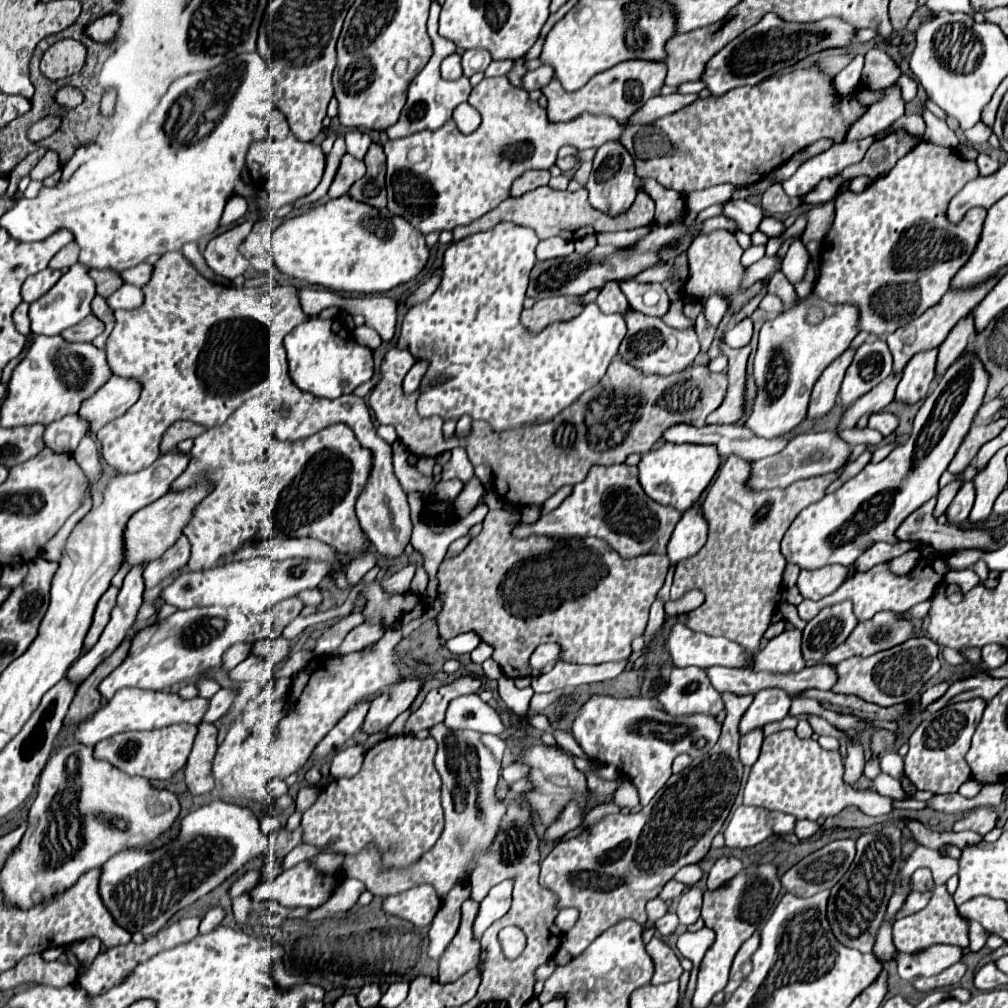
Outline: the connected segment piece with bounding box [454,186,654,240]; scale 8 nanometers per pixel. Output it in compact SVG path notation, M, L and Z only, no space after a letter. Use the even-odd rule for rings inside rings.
M542 186L538 190L526 192L520 198L508 198L508 200L504 200L496 210L480 216L470 226L458 226L454 230L454 240L464 240L470 234L490 230L492 226L496 226L500 222L500 218L514 218L512 220L514 224L528 226L528 228L536 230L536 234L538 234L540 240L550 238L550 236L578 240L578 236L586 236L588 232L612 232L612 230L632 230L632 228L640 228L640 226L650 226L654 222L654 202L644 192L638 192L634 204L630 206L630 210L626 214L622 214L620 218L608 218L606 214L600 214L598 210L594 210L588 204L588 192L586 192L586 188L580 188L576 192L568 192L568 190L556 192L556 190L550 190L548 186Z

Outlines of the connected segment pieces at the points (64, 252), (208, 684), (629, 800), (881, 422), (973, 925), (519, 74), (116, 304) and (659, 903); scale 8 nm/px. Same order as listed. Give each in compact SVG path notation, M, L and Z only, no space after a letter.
M70 242L68 246L64 246L52 260L50 260L50 268L52 270L66 270L66 268L70 268L72 264L76 264L78 262L78 248L76 248L76 244L74 242Z
M200 678L196 682L196 688L198 688L198 696L202 698L212 698L218 690L220 690L220 684L214 680L214 678Z
M626 780L620 784L620 788L616 790L616 796L614 796L614 804L618 804L620 808L634 808L640 804L636 788L632 786L632 782Z
M878 412L878 414L870 416L868 426L876 428L880 434L884 434L884 438L888 438L898 428L898 418L890 412Z
M975 921L969 922L969 949L972 952L979 951L988 939L989 934L984 930L980 923Z
M520 58L520 60L514 62L514 66L512 66L512 70L506 74L506 78L508 78L514 86L522 88L522 78L524 78L526 72L528 72L528 68L526 68L526 58Z
M124 284L108 298L108 306L112 310L136 310L142 306L142 302L144 302L142 288L136 288L132 284Z
M654 898L646 904L646 912L648 912L648 920L650 922L656 922L658 918L662 918L666 912L668 912L668 904L660 898Z

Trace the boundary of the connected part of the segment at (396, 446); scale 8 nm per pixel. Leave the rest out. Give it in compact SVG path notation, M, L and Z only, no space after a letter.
M396 440L392 444L392 450L394 450L394 472L396 472L396 478L400 480L400 486L404 488L406 494L410 494L410 492L424 492L424 490L432 488L434 476L424 476L422 472L418 472L416 468L410 468L406 464L408 452L404 450L402 442Z

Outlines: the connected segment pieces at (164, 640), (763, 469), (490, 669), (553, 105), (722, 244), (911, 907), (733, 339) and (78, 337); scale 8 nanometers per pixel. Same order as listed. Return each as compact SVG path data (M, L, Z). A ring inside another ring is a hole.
M294 596L294 598L286 598L284 602L278 602L272 610L266 610L262 614L242 612L240 608L224 608L224 606L178 610L170 618L158 620L156 624L136 632L128 658L102 680L98 690L104 698L112 698L120 688L160 690L176 682L202 676L208 670L222 666L222 654L230 646L238 642L254 644L256 640L278 638L282 630L302 612L302 608L304 602Z
M810 432L810 434L798 434L792 438L792 442L774 456L762 458L752 462L752 474L750 474L750 486L754 490L772 490L772 488L786 488L796 480L806 480L812 476L836 472L846 466L850 460L852 446L846 444L840 436L834 432Z
M492 658L485 660L481 667L485 676L489 679L498 680L501 676L503 676L502 669Z
M622 62L620 66L614 66L606 72L596 74L594 78L590 78L590 82L586 86L582 86L576 92L566 92L560 86L560 82L556 78L552 78L552 82L542 88L542 94L548 100L548 106L546 106L548 120L550 122L568 122L582 112L590 112L590 114L594 112L594 114L610 114L620 124L626 124L628 118L634 112L638 112L648 98L660 94L666 73L665 62Z
M714 230L710 234L698 236L696 242L692 242L692 246L688 250L690 278L684 284L684 296L692 298L692 300L706 300L714 292L732 294L732 310L730 312L738 312L762 288L762 284L756 284L750 292L746 292L746 294L740 292L740 280L744 276L744 268L740 264L742 252L744 250L738 246L736 238L730 232L726 232L726 230Z
M911 892L906 898L906 902L902 904L902 908L896 912L896 916L892 918L892 922L904 918L904 916L910 916L910 912L918 912L922 910L930 900L930 892Z
M744 318L742 322L732 326L724 334L724 342L730 348L742 348L742 346L746 346L750 342L750 338L752 338L752 320L750 318Z
M88 314L82 322L64 330L62 338L68 342L92 342L102 332L104 332L104 322L98 320L94 314Z

